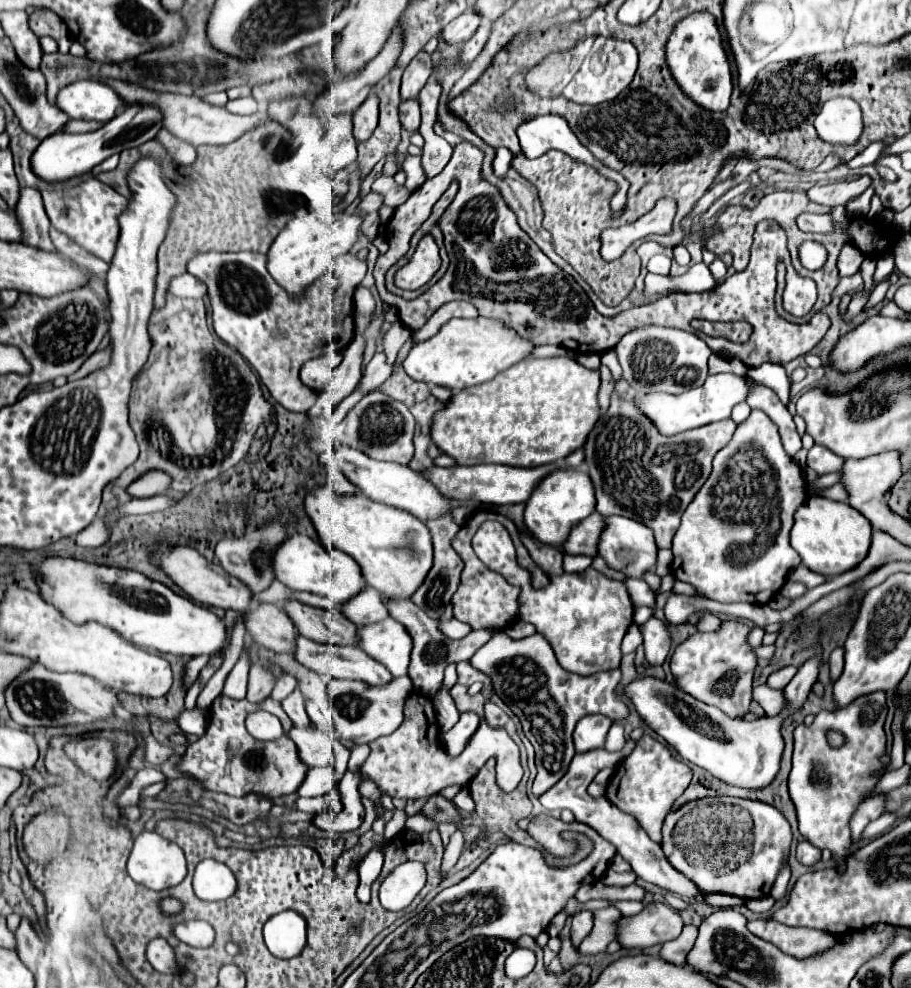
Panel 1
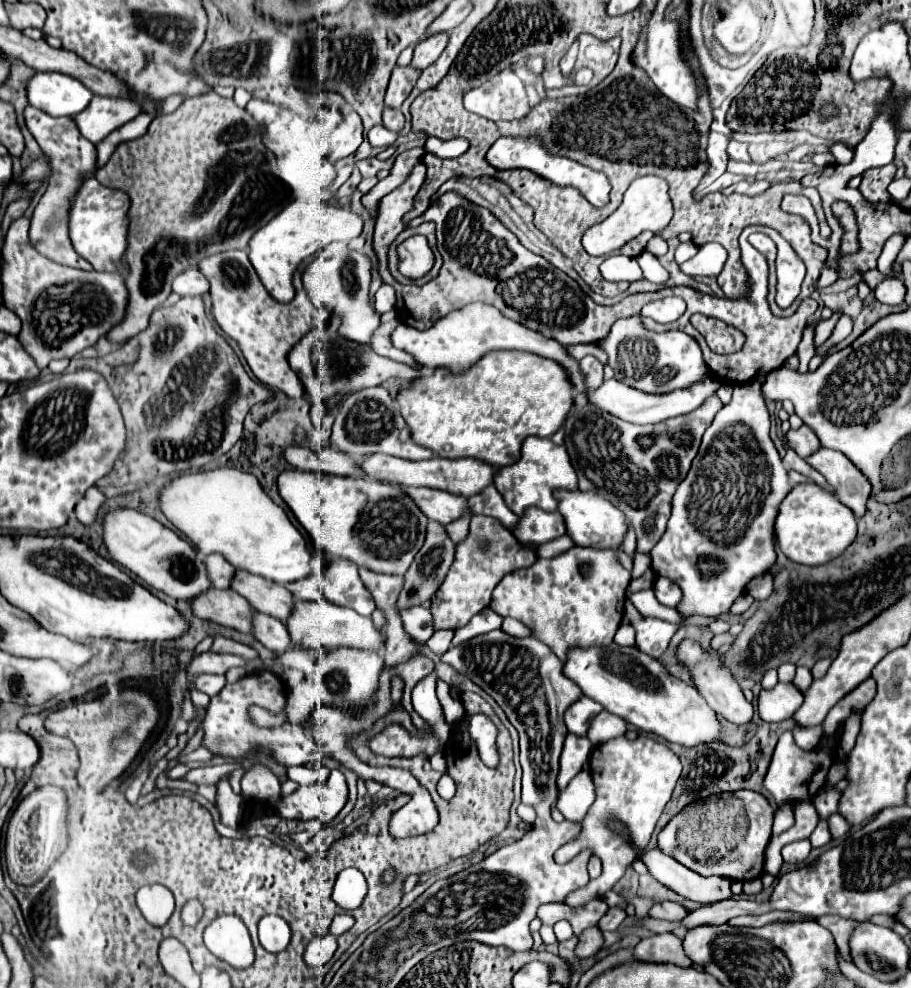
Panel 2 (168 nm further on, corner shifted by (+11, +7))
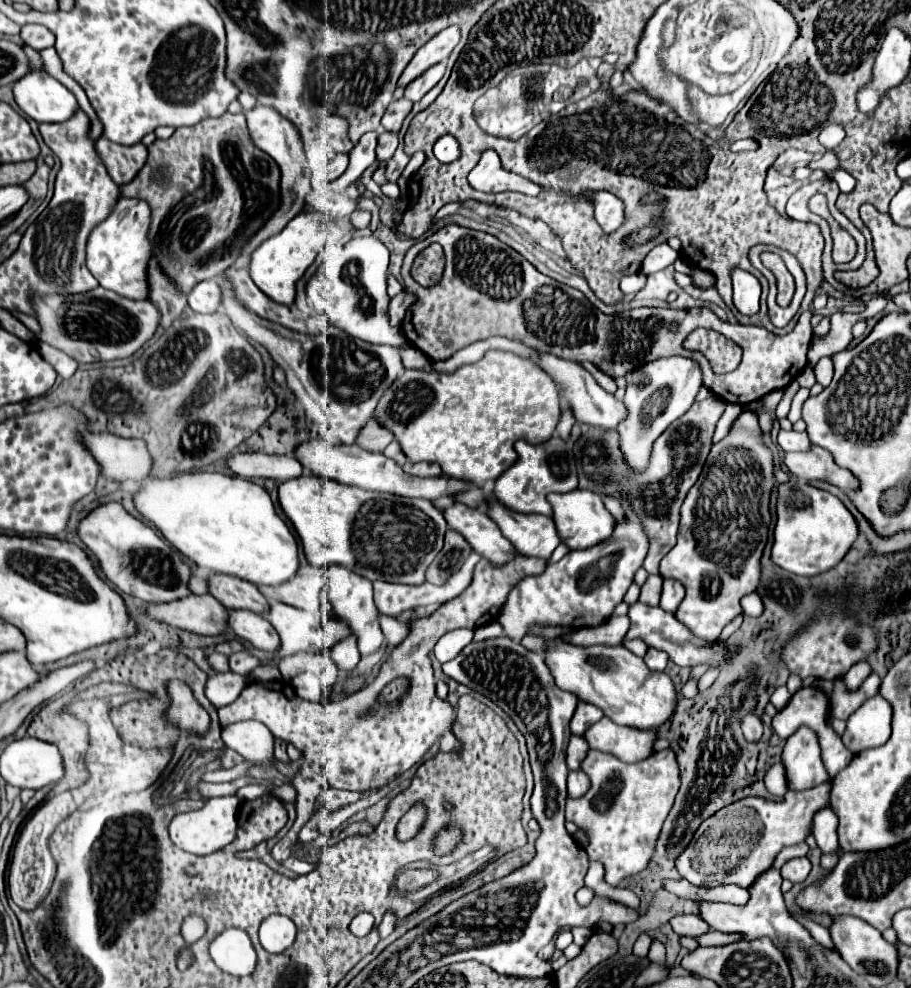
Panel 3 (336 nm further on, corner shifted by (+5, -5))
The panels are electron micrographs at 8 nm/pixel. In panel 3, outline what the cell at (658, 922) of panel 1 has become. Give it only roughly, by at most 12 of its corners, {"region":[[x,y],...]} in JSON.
{"region":[[676,915],[670,925],[678,935],[704,935],[710,929],[700,915]]}

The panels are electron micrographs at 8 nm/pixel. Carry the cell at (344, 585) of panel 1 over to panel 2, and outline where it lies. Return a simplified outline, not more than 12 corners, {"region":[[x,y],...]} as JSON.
{"region":[[218,467],[160,489],[198,555],[280,585],[312,553],[252,473]]}

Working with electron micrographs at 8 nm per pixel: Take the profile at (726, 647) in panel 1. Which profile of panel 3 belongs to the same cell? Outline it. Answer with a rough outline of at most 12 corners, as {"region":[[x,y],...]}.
{"region":[[750,713],[742,719],[746,741],[762,737],[762,721]]}

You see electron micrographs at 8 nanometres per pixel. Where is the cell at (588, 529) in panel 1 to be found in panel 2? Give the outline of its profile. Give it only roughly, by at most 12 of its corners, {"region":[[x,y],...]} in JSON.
{"region":[[538,507],[514,527],[518,543],[542,545],[564,533],[562,515]]}

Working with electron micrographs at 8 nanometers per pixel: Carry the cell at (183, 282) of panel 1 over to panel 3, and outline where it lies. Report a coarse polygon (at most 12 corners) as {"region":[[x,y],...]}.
{"region":[[214,279],[188,293],[190,309],[214,313],[222,291]]}

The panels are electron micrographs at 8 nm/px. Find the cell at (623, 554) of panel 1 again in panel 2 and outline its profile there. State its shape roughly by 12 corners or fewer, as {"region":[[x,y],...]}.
{"region":[[556,489],[566,535],[582,547],[618,547],[626,515],[608,499]]}

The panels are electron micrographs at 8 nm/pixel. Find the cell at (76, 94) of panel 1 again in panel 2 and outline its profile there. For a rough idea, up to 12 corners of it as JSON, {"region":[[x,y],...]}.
{"region":[[62,73],[28,79],[28,103],[52,117],[84,111],[92,91]]}

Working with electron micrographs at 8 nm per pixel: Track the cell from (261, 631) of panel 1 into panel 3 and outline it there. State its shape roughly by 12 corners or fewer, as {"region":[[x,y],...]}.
{"region":[[212,595],[146,605],[150,617],[198,635],[228,631]]}

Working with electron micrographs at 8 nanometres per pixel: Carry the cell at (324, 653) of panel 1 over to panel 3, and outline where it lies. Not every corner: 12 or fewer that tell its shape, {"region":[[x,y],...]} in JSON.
{"region":[[230,611],[230,629],[256,649],[280,649],[276,629],[252,611]]}

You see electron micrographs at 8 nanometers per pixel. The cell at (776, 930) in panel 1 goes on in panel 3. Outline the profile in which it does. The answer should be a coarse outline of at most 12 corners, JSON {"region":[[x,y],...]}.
{"region":[[708,931],[698,936],[700,945],[728,945],[740,935]]}

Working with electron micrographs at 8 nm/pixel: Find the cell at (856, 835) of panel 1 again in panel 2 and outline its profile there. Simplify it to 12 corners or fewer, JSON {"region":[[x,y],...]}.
{"region":[[834,813],[828,819],[833,839],[848,834],[850,825],[842,815]]}

